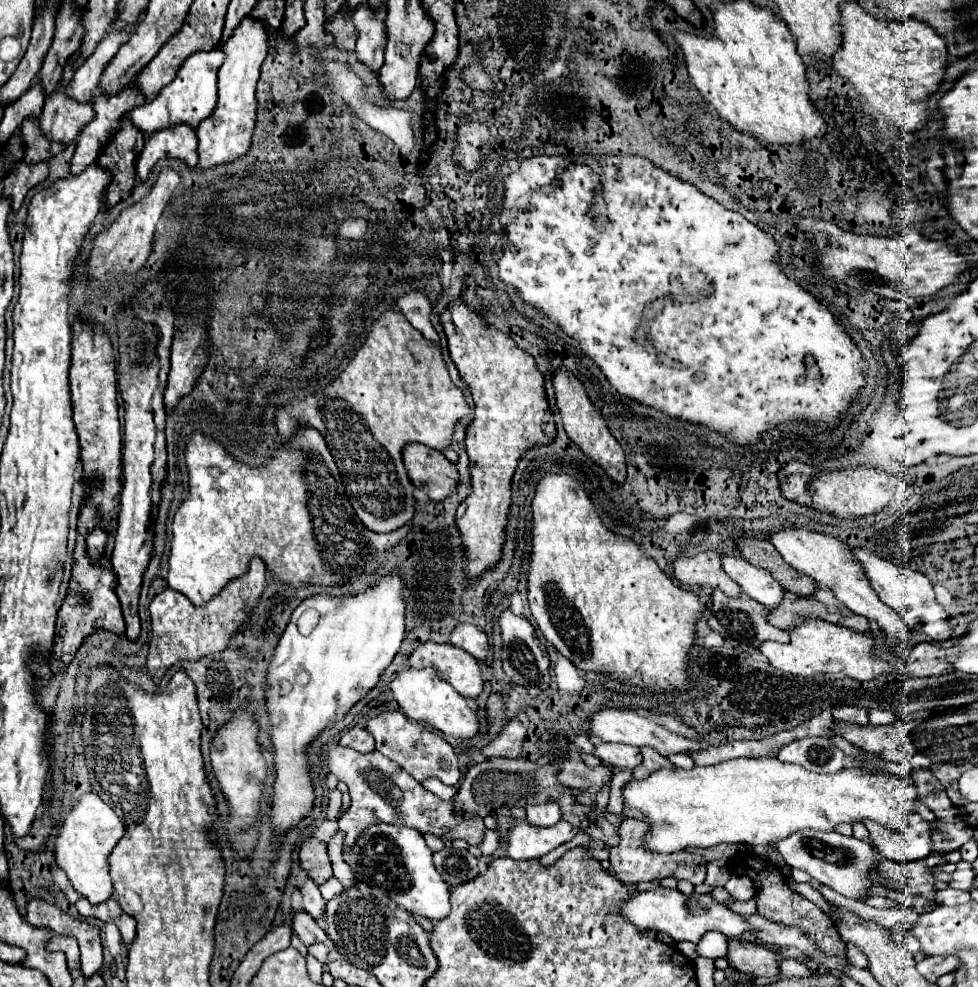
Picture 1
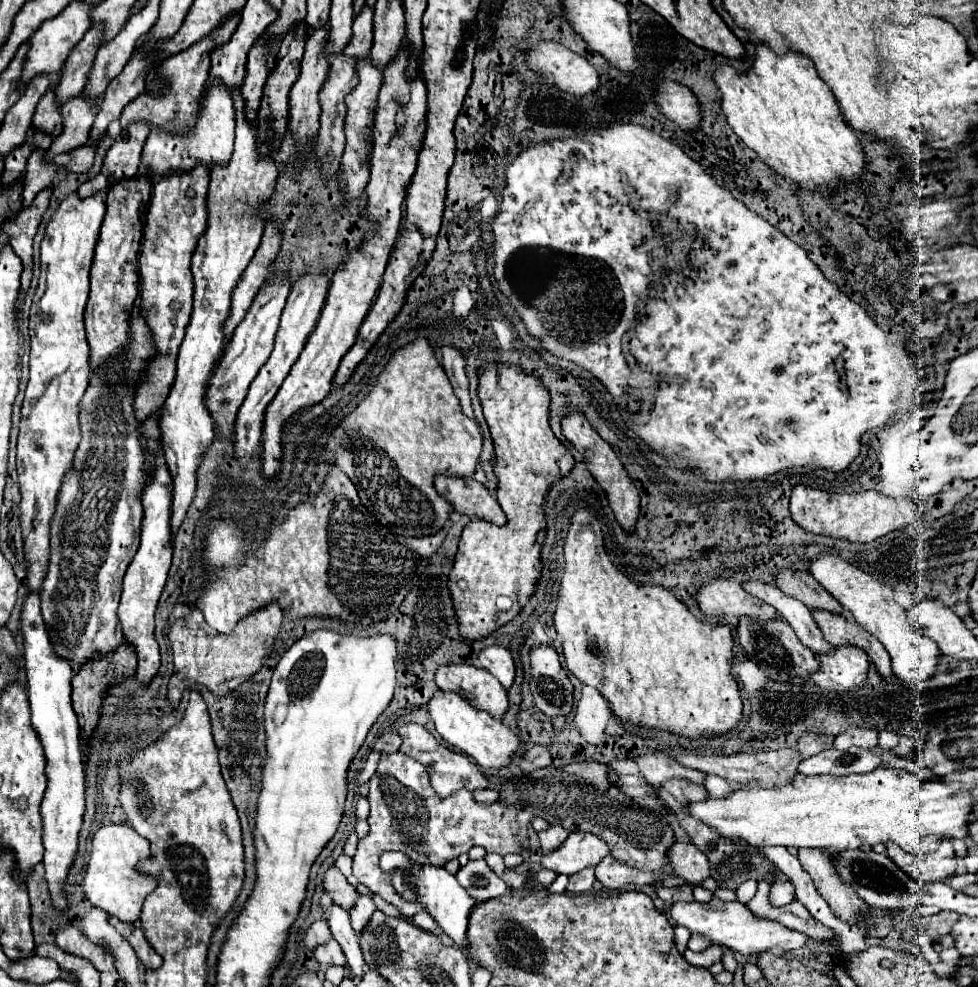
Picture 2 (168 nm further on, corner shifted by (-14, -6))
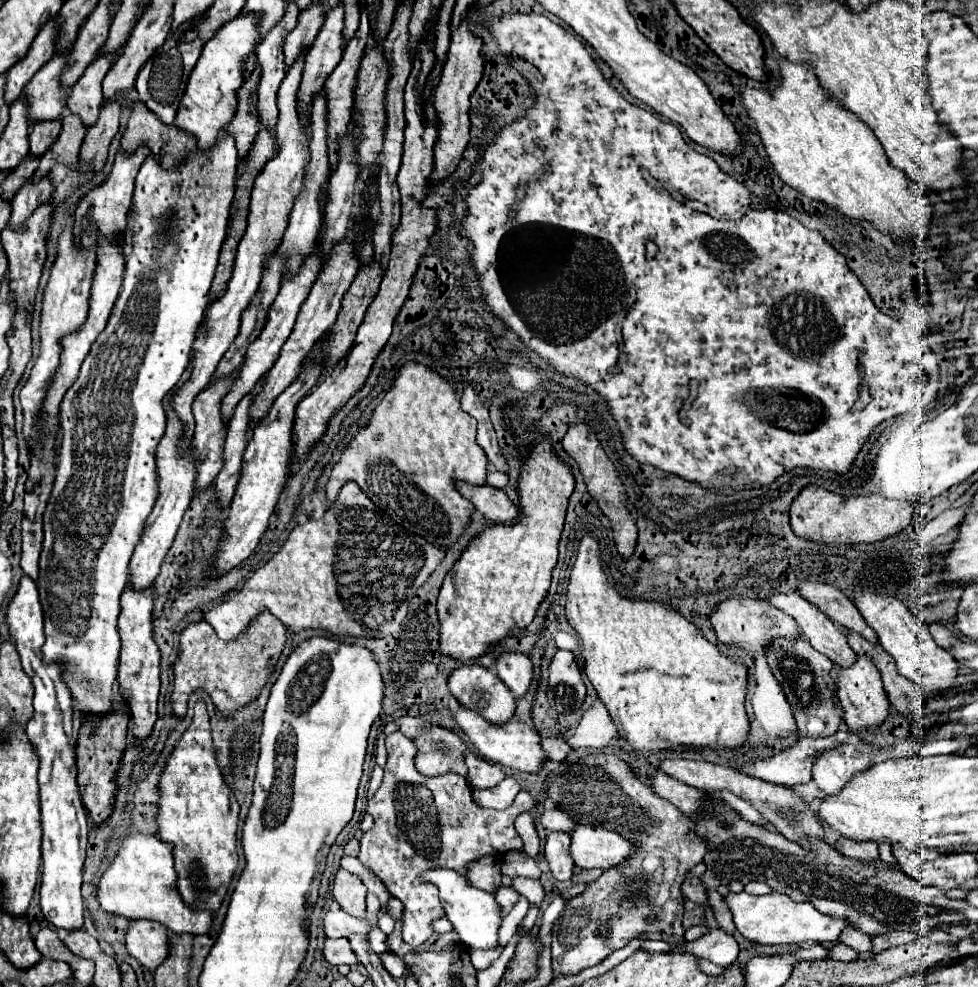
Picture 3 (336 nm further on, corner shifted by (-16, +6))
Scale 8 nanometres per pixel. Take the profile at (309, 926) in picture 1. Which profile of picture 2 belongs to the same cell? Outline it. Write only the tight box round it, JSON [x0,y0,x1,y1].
[314,940,346,966]

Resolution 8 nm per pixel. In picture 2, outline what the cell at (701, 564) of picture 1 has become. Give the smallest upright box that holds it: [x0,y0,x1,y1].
[698,578,778,620]

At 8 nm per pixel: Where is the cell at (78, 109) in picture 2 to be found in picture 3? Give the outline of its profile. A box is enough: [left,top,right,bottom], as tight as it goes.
[34,112,86,178]

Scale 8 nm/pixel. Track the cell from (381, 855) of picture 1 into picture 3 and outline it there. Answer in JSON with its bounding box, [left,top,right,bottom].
[422,868,502,948]

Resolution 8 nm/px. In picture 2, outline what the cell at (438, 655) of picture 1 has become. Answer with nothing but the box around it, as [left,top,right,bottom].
[436,664,508,718]

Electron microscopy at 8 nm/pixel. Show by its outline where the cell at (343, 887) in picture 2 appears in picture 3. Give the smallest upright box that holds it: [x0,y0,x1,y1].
[332,868,366,918]

